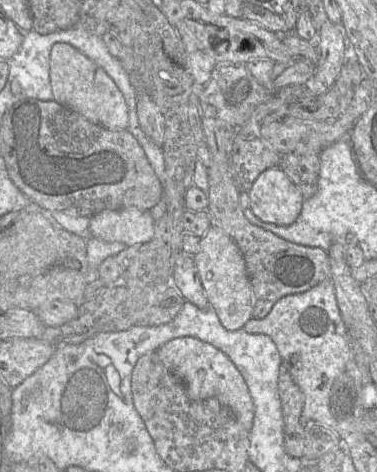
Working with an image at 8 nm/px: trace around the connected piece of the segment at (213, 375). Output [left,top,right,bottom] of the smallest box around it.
[156,337,254,432]

